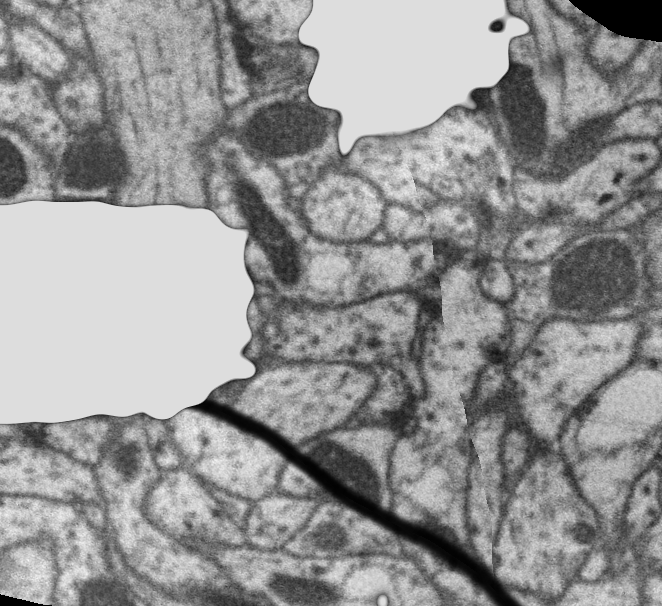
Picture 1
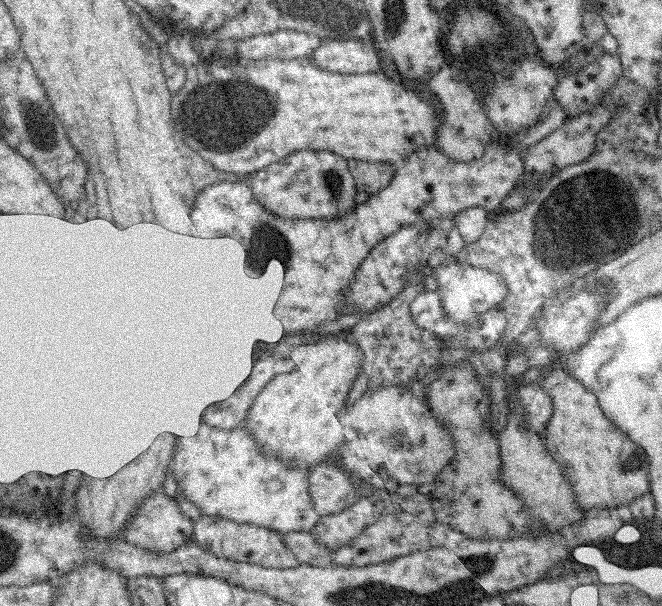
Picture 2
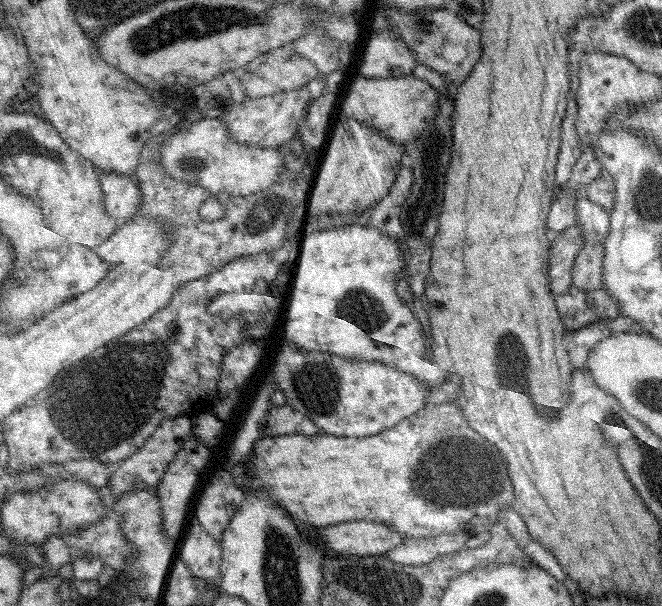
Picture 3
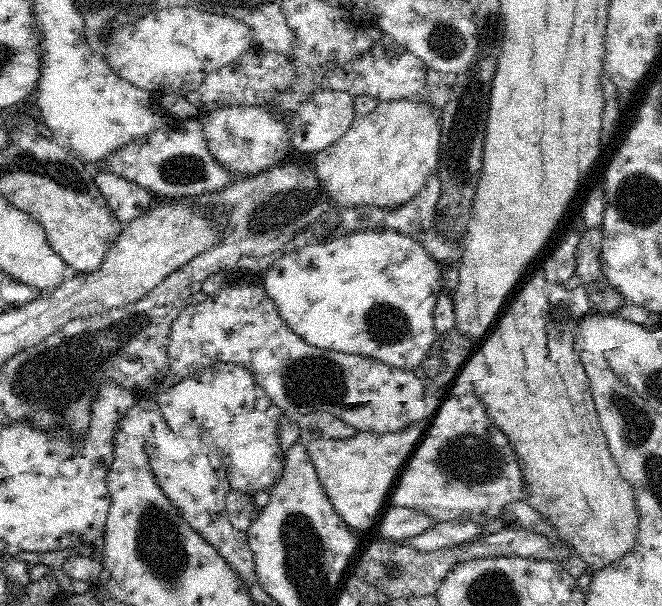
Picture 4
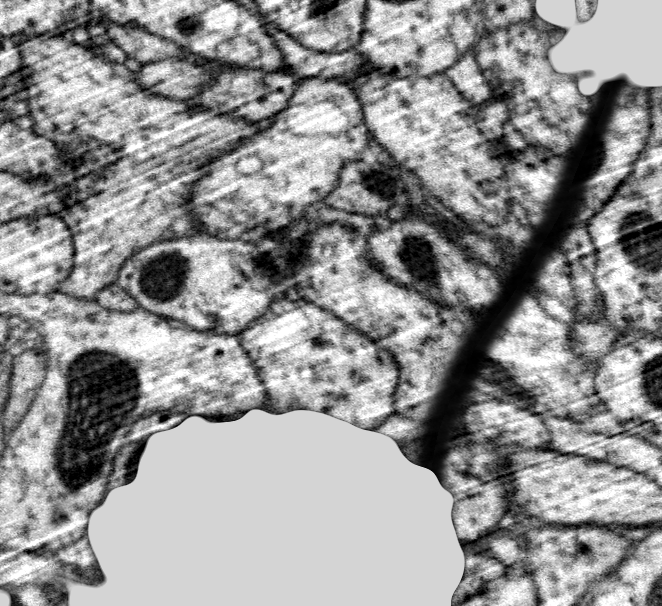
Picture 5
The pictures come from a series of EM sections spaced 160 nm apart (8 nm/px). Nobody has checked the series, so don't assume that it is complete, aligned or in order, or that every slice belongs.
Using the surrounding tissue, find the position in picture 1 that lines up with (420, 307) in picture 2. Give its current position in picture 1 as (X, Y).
(419, 365)

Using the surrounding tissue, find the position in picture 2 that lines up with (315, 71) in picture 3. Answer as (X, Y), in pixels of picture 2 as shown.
(341, 548)

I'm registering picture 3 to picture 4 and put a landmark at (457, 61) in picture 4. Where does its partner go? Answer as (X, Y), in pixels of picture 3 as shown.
(434, 44)

